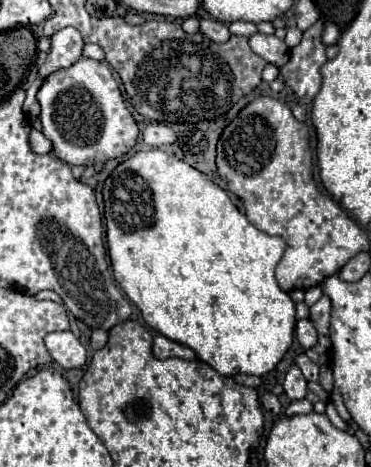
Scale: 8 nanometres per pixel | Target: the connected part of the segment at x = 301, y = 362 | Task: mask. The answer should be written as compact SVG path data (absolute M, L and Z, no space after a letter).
M298 355L298 357L296 357L296 363L298 363L300 371L304 373L304 377L306 377L308 381L316 381L316 379L318 379L318 371L320 371L320 367L318 367L316 363L312 363L306 355Z

